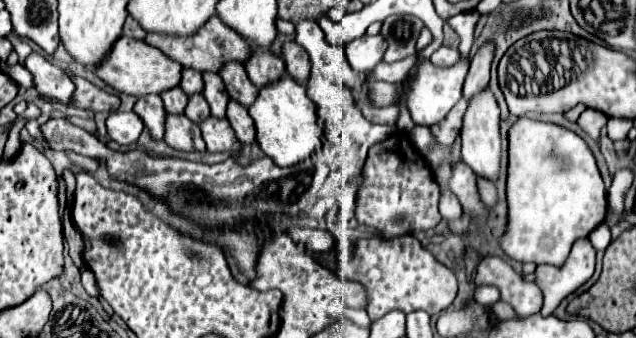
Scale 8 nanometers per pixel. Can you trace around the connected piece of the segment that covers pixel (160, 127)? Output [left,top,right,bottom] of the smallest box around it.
[133,95,165,141]

